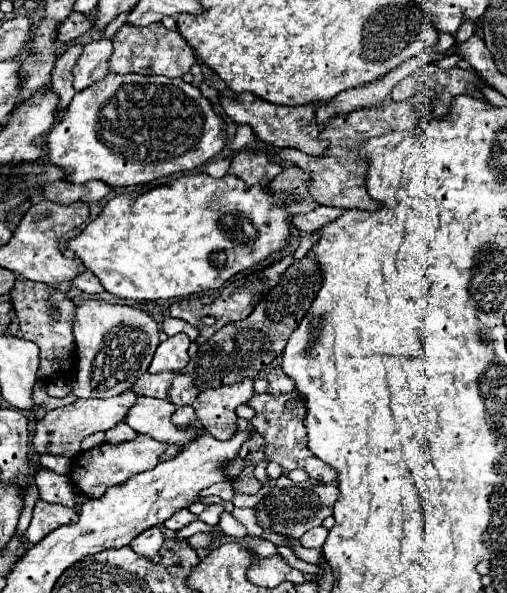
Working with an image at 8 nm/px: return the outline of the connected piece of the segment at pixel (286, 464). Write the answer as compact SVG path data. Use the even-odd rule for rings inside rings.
M297 390L287 392L287 394L253 394L253 398L247 402L247 406L251 406L255 410L255 418L251 420L251 424L265 438L265 442L267 442L265 454L269 460L281 464L285 472L303 468L311 478L315 478L323 484L337 482L337 470L331 470L331 466L321 462L307 448L307 432L305 432L305 424L303 424L307 406L305 406L305 398Z

